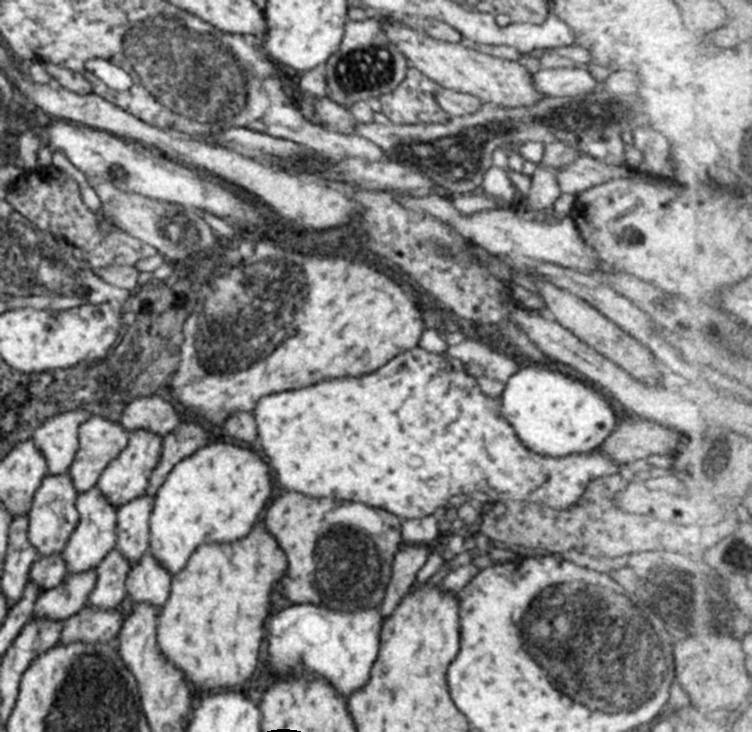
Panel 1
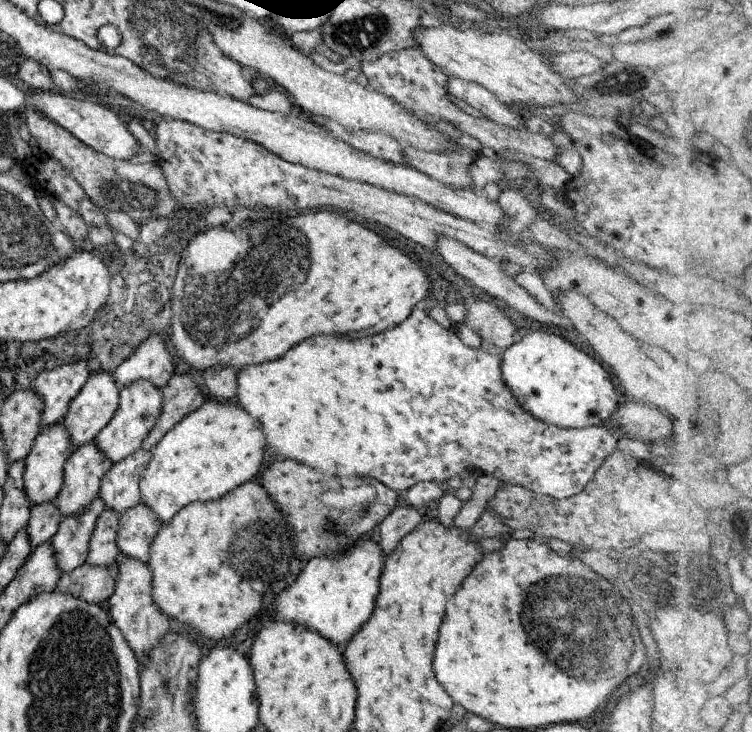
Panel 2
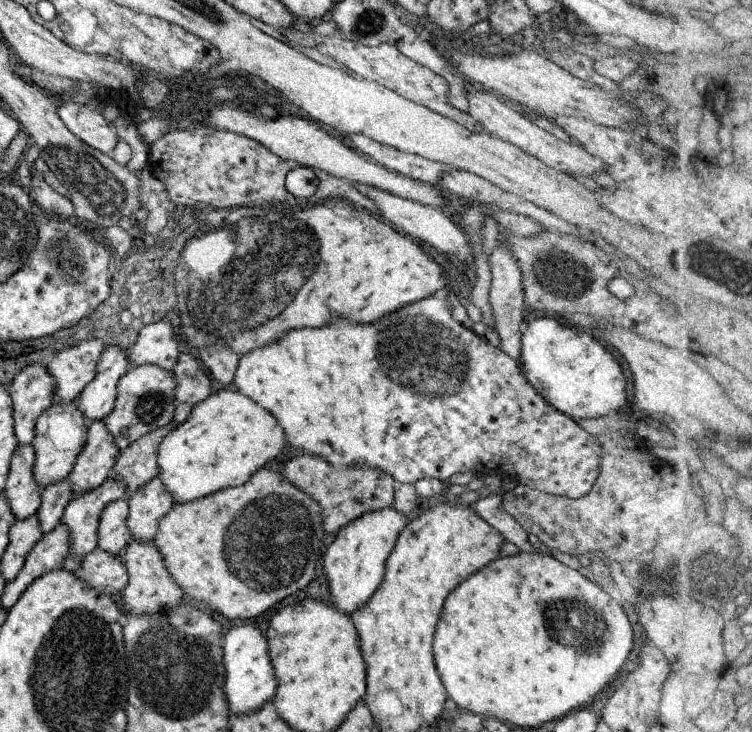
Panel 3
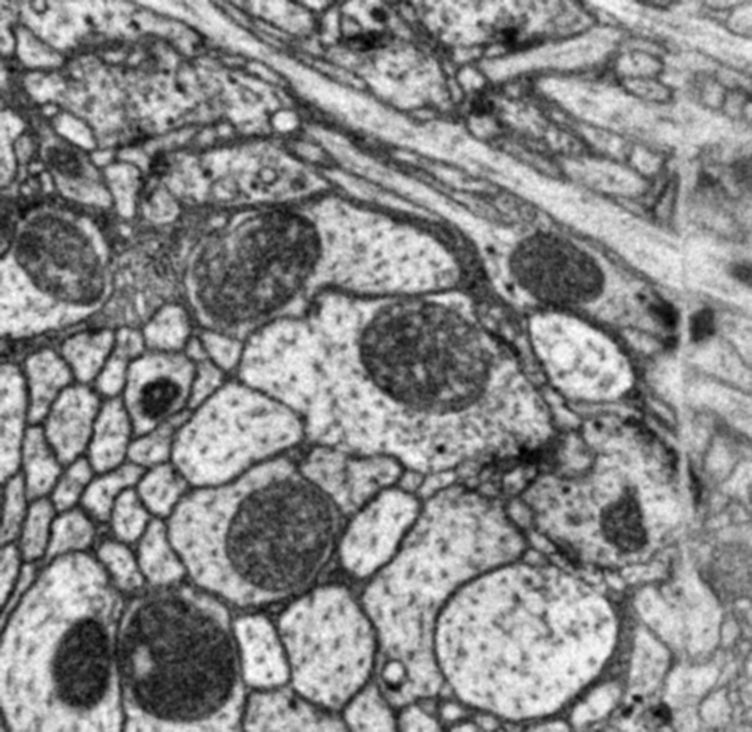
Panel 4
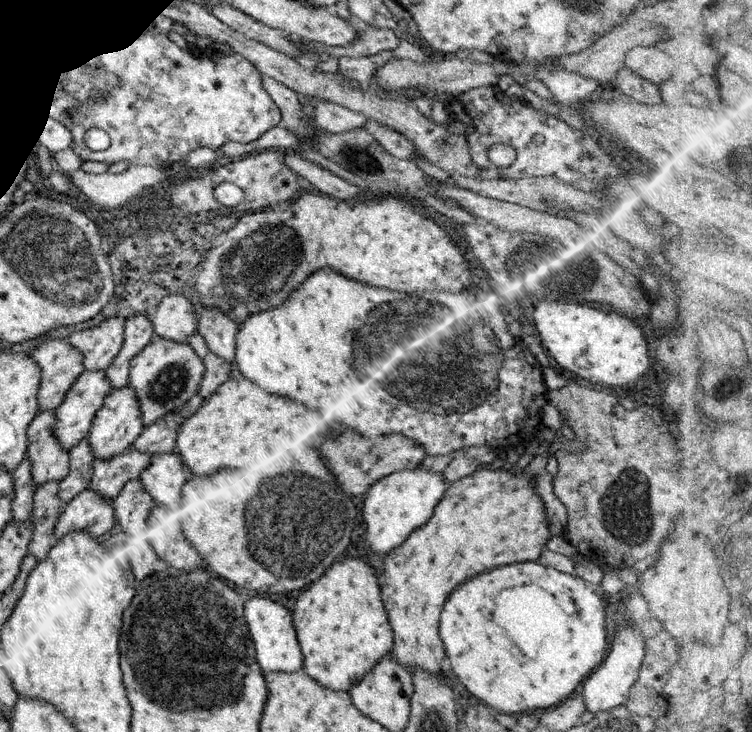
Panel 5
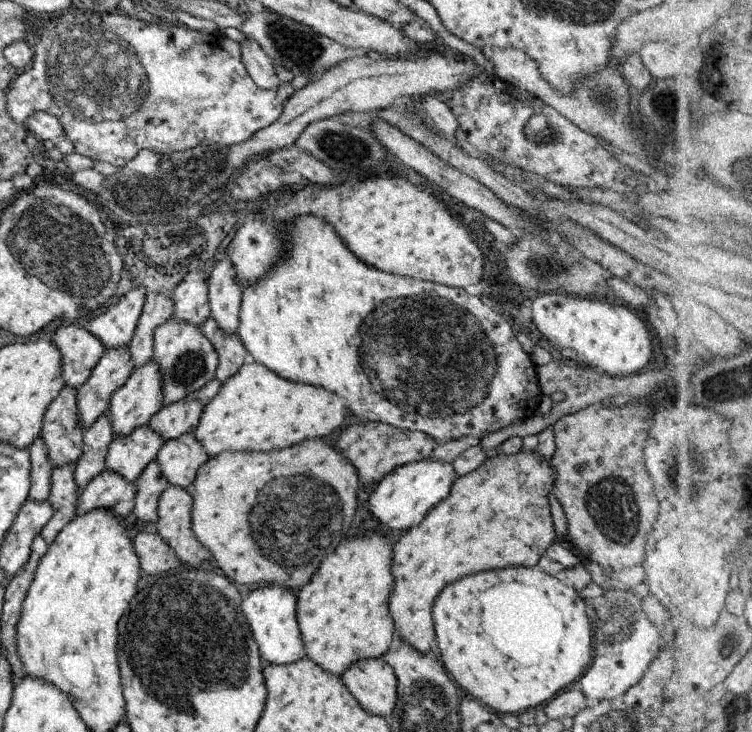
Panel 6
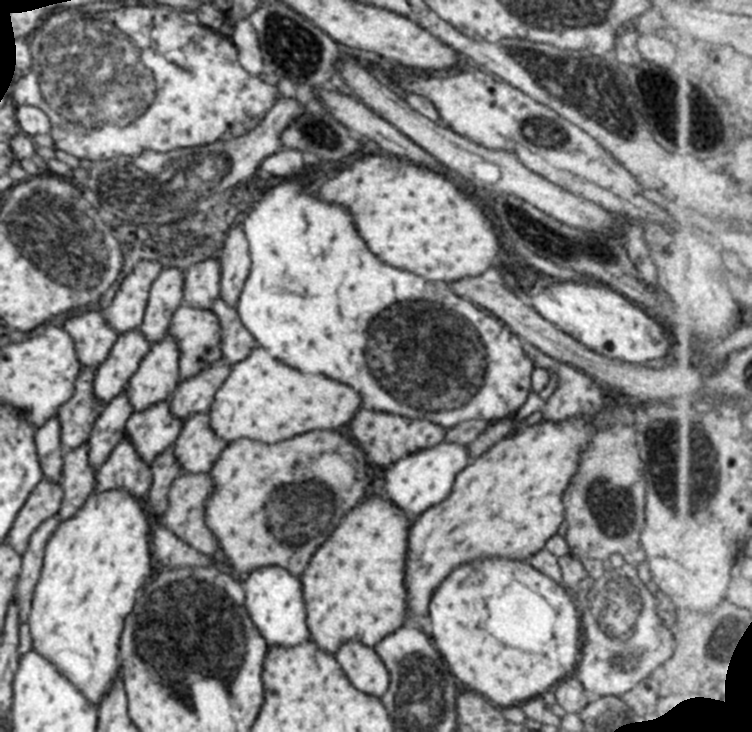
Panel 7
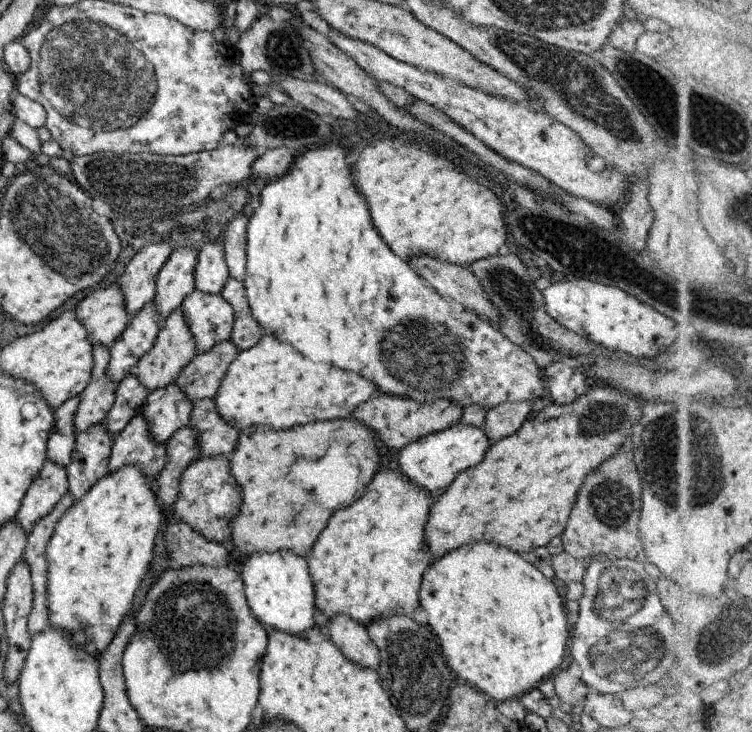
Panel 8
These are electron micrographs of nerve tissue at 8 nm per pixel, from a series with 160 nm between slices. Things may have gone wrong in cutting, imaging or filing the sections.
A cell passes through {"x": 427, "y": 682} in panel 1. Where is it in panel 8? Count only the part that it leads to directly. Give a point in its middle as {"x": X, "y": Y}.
{"x": 520, "y": 497}

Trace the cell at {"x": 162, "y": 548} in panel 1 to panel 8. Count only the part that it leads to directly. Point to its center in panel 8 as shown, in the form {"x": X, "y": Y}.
{"x": 269, "y": 385}

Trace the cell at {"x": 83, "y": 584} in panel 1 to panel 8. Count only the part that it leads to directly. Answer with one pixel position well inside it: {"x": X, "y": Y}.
{"x": 168, "y": 409}

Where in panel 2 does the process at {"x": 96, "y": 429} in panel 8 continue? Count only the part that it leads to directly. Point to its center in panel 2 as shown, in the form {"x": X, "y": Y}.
{"x": 18, "y": 550}

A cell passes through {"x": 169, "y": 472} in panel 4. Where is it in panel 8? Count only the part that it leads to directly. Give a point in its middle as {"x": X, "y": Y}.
{"x": 216, "y": 437}

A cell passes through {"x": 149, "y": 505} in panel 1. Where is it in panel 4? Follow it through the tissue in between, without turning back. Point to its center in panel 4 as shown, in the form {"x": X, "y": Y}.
{"x": 150, "y": 450}

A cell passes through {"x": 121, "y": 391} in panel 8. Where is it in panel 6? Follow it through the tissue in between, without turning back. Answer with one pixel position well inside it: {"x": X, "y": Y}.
{"x": 96, "y": 438}

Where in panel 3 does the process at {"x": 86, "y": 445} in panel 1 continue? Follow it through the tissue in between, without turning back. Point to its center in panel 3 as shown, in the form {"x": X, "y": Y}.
{"x": 96, "y": 401}

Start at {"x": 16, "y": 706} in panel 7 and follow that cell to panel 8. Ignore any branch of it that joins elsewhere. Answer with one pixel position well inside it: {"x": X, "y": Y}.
{"x": 60, "y": 691}

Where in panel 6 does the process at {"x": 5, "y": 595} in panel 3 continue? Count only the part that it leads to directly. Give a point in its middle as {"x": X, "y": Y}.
{"x": 106, "y": 490}

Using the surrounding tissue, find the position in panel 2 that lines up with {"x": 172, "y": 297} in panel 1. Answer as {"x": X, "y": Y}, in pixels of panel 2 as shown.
{"x": 160, "y": 270}

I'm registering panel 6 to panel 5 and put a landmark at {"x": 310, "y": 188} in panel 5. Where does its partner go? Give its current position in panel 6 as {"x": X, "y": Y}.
{"x": 315, "y": 184}

